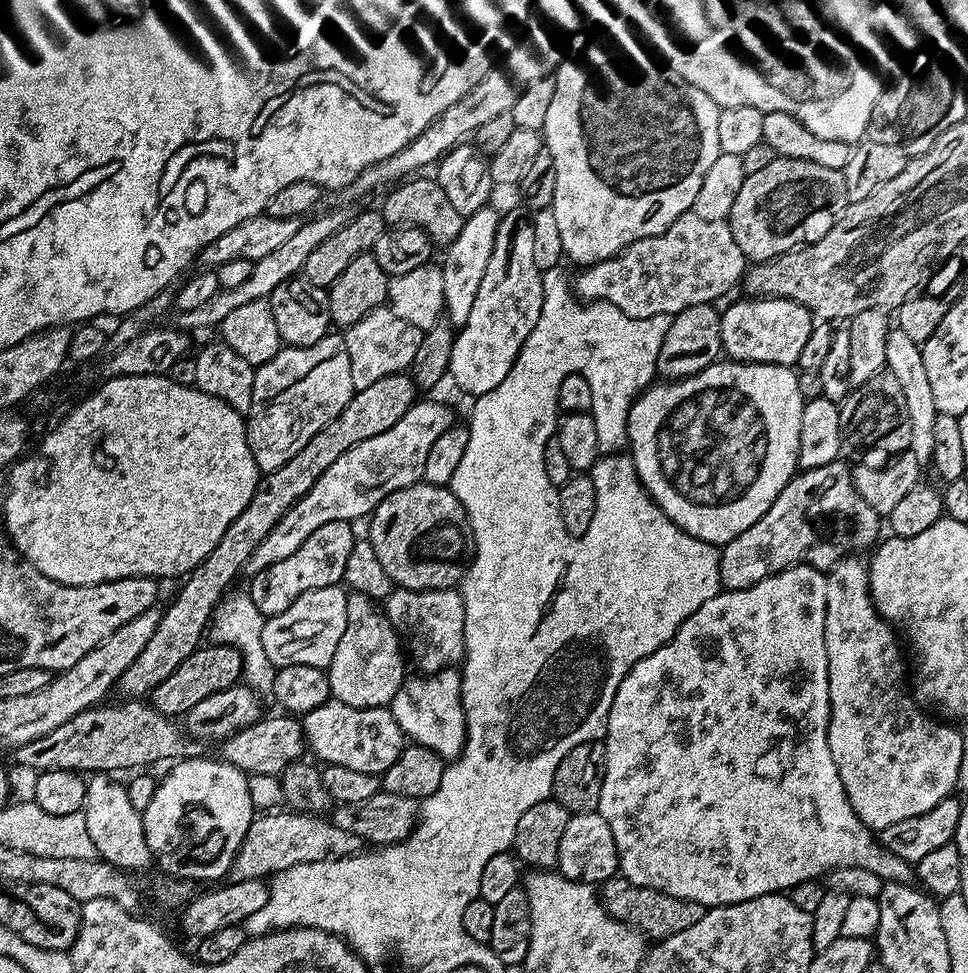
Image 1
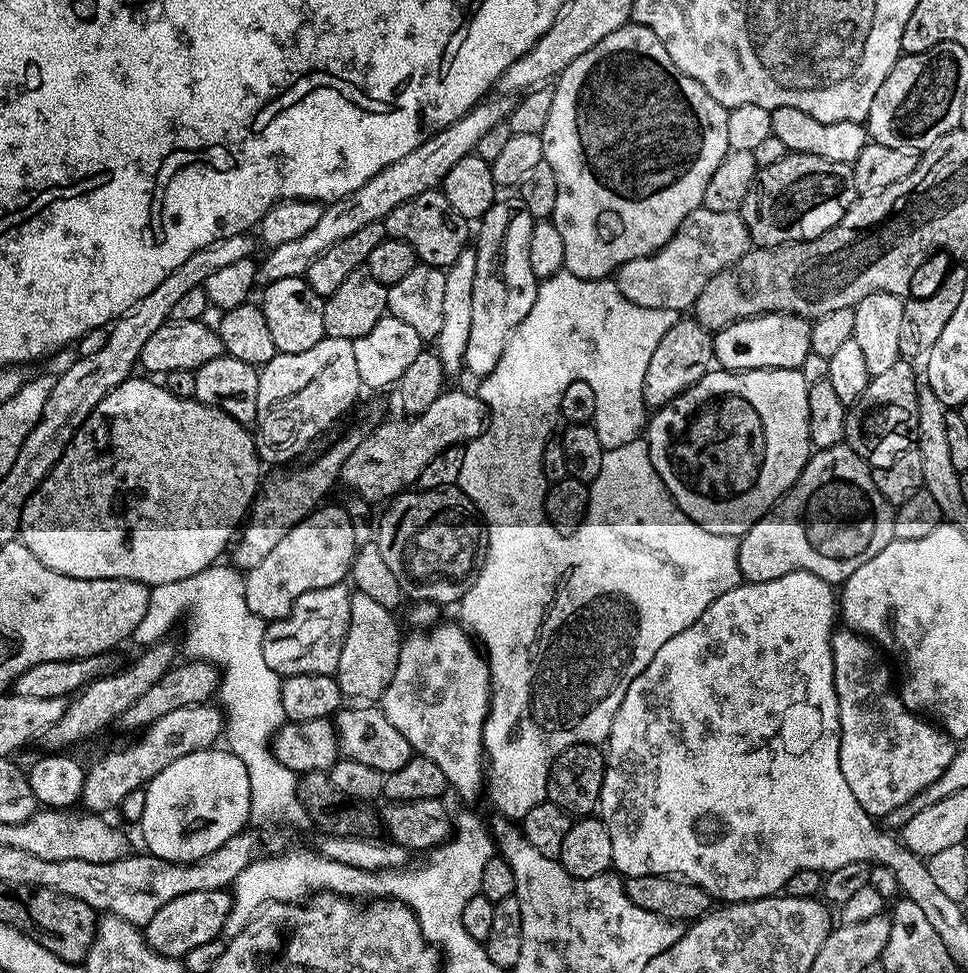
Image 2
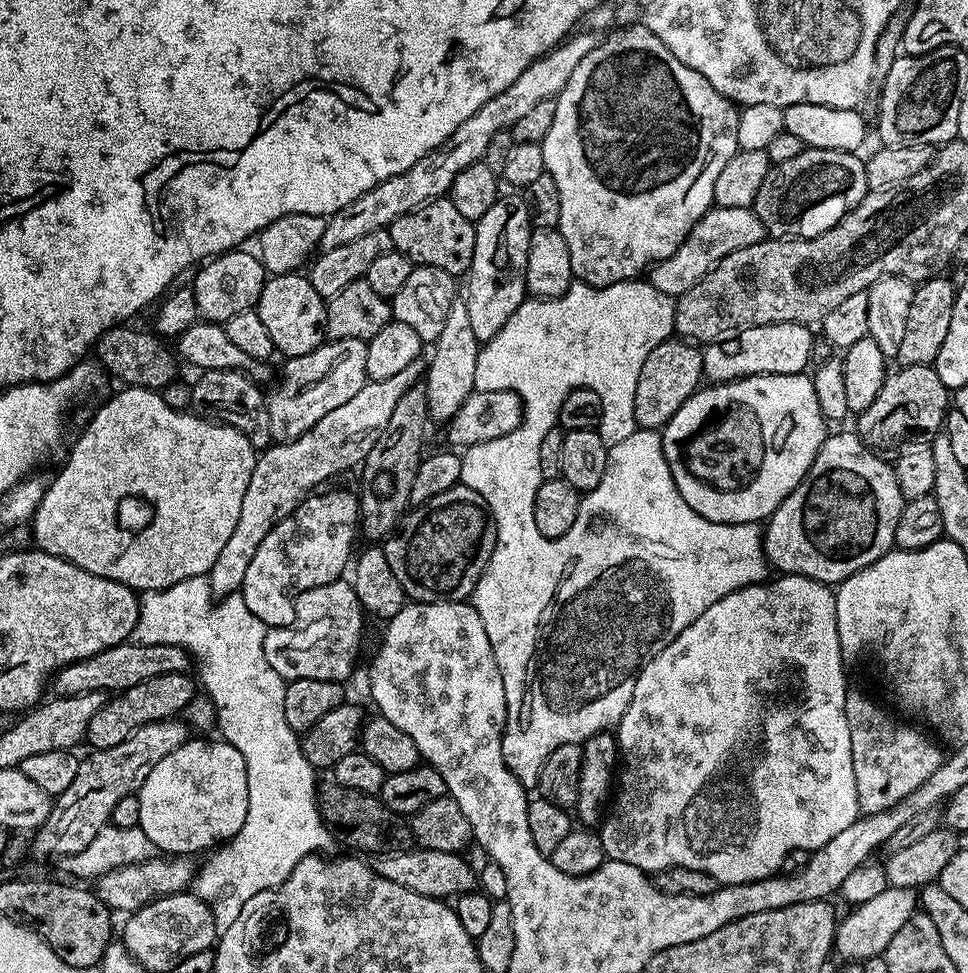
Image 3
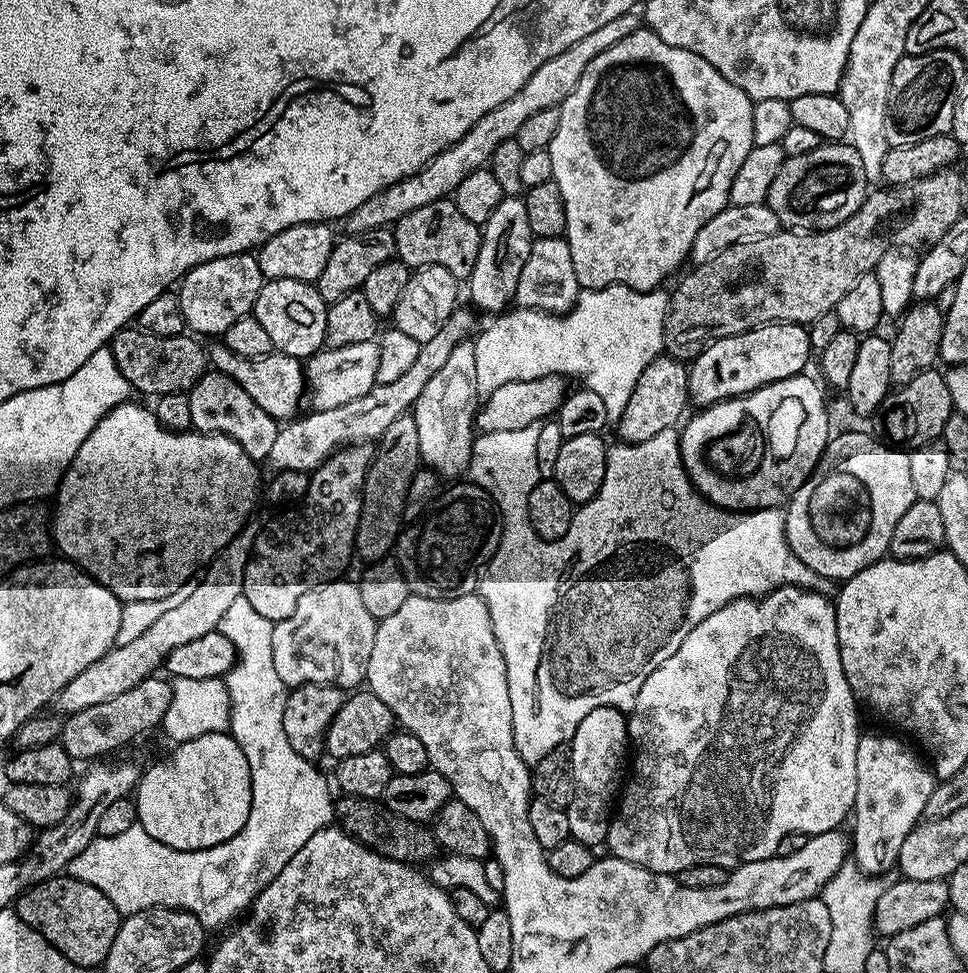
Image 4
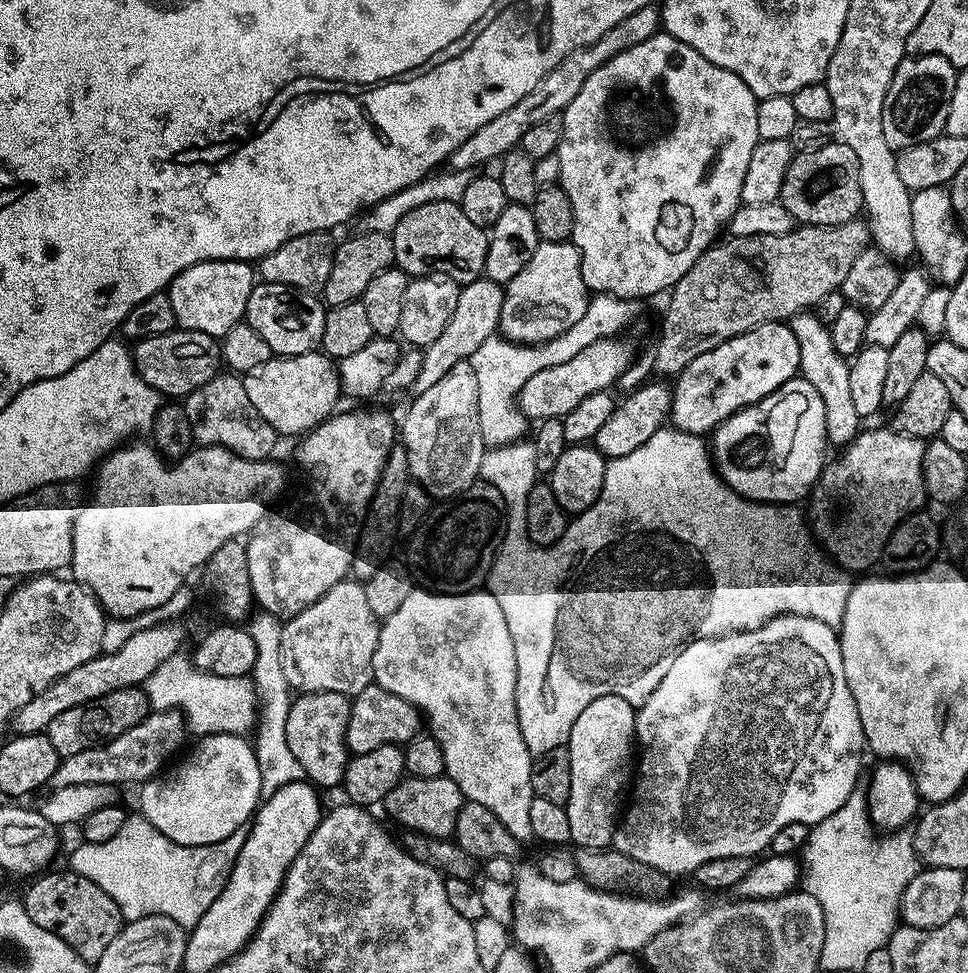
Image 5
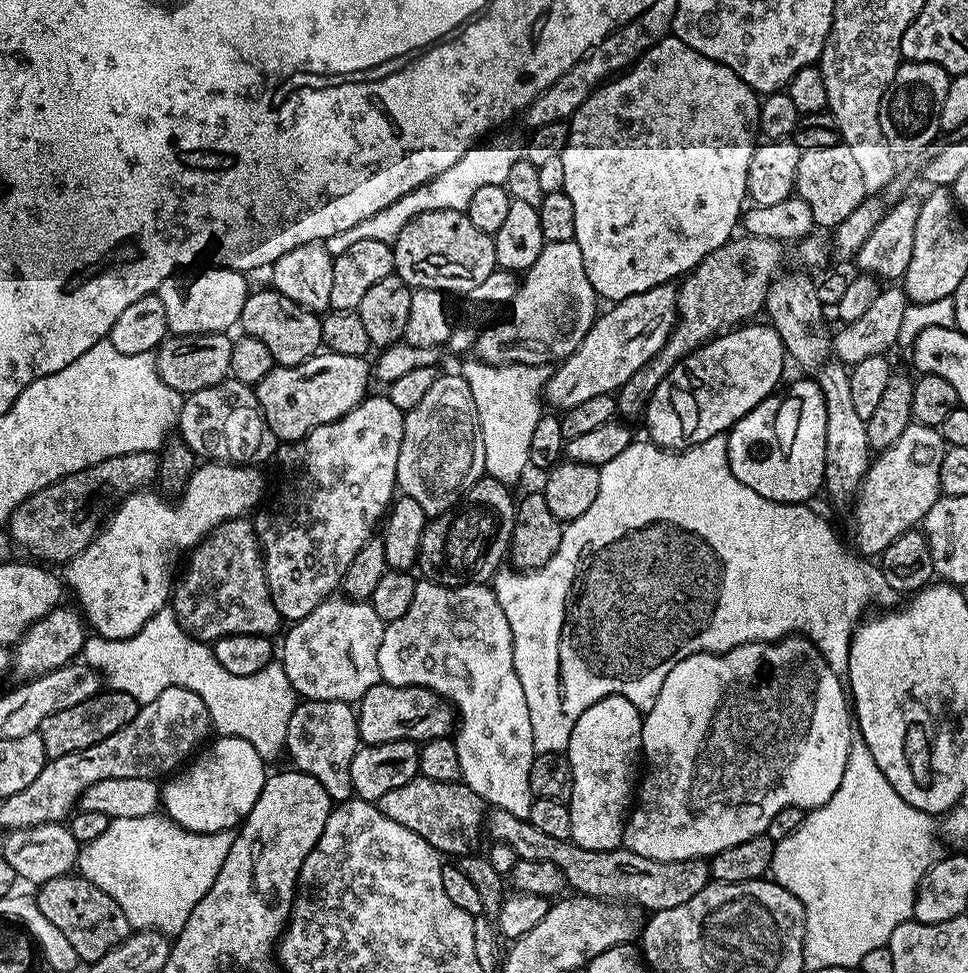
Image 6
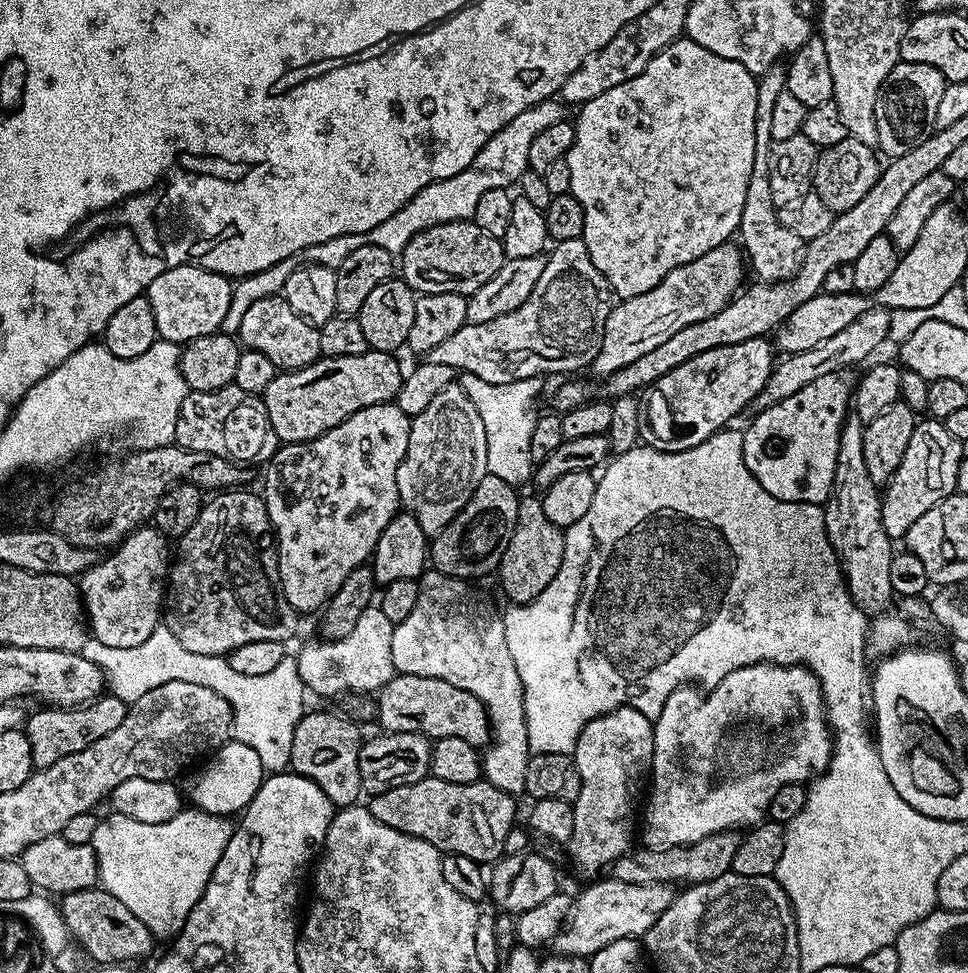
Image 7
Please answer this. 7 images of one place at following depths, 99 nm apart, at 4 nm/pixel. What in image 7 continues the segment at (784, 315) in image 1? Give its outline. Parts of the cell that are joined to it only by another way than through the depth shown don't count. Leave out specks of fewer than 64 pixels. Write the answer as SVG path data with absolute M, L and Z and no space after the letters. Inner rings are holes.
M764 338L738 342L734 346L718 346L718 350L706 350L706 354L698 354L698 358L690 358L690 362L674 366L670 374L662 374L662 378L650 385L642 396L643 443L659 452L681 452L706 442L706 438L729 427L733 423L732 419L743 408L747 409L762 386L766 386L766 378L770 378L774 363L772 352L773 345Z

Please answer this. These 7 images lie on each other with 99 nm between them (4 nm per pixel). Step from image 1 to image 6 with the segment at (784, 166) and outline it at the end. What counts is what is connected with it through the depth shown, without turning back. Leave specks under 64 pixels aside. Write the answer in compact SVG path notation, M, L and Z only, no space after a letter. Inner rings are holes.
M838 143L834 146L814 146L803 149L800 153L798 174L796 175L795 195L810 206L813 225L820 224L827 230L835 230L858 206L866 199L864 182L862 180L862 169L858 161L854 159L854 153L850 146Z

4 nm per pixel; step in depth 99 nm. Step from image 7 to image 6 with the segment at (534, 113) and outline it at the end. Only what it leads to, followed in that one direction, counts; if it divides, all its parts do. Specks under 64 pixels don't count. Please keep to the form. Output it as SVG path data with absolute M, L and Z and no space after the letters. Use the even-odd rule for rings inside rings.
M481 142L476 147L466 150L454 166L442 170L430 182L410 190L410 194L402 194L398 202L390 202L386 210L378 210L378 214L370 214L370 218L365 218L363 222L358 222L358 226L350 226L350 230L342 230L342 234L334 234L328 240L323 241L324 249L330 255L336 257L343 254L349 246L354 246L354 242L366 242L369 238L374 238L378 242L393 244L402 234L402 226L410 222L410 218L418 218L418 214L426 214L430 210L458 210L467 212L470 206L470 197L479 190L481 186L498 186L506 182L510 175L510 170L514 167L514 162L522 158L522 148L517 144L488 144Z

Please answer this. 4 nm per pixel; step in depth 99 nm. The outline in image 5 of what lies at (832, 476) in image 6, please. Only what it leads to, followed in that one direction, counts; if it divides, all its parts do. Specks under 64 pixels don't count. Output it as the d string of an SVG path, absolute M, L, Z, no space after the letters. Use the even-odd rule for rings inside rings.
M811 311L793 316L790 327L794 330L794 338L798 340L799 375L810 382L810 386L818 390L818 398L822 398L828 443L832 446L846 445L862 431L862 417L850 399L849 361L840 356L838 350L834 350L834 342L830 342L828 333L829 325L822 323Z

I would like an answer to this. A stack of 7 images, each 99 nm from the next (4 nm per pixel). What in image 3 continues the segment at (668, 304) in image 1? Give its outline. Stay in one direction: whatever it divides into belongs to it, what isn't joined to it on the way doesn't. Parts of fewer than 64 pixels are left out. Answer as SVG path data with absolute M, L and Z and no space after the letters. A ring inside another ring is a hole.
M713 206L693 226L690 234L686 234L682 246L678 246L678 250L674 250L674 254L670 254L670 258L652 265L646 279L649 284L662 290L662 294L679 298L682 294L686 294L686 290L690 290L690 286L694 286L702 278L706 278L708 271L718 262L722 262L722 258L726 258L726 254L734 254L734 250L754 246L764 239L766 239L766 233L762 222L758 218L758 214L751 208Z

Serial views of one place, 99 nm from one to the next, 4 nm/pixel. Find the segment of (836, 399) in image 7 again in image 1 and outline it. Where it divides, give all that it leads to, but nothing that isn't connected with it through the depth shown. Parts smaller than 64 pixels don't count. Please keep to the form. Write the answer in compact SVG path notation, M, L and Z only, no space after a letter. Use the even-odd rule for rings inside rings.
M717 362L711 364L706 370L702 370L693 376L687 376L684 380L653 383L637 395L629 410L629 434L628 445L632 458L632 465L640 483L648 491L652 501L668 515L686 534L698 538L707 544L723 546L729 544L742 530L750 530L766 510L782 494L784 487L792 481L792 477L798 471L796 459L798 458L798 434L802 430L802 410L806 401L798 390L798 375L791 367L783 364L745 364L743 362Z

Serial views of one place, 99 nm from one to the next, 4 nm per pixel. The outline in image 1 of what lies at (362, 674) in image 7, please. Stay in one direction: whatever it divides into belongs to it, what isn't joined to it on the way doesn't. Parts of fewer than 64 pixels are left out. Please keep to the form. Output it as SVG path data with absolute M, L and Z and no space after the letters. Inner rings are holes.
M331 584L325 588L310 590L306 594L302 594L290 607L282 610L282 614L267 617L260 637L262 638L262 650L266 650L266 658L271 662L273 669L295 664L327 669L346 627L347 596L348 592L340 584Z

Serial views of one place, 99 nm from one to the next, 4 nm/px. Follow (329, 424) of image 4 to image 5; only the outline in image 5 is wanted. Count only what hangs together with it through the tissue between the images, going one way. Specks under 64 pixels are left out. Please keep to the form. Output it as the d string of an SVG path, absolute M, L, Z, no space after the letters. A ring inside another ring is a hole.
M481 278L463 285L458 294L458 306L454 306L454 315L450 322L446 322L442 334L438 334L438 338L434 338L434 342L423 349L422 370L418 370L418 378L414 378L411 391L419 394L430 390L430 386L436 385L449 370L454 370L459 360L471 361L478 346L497 335L503 301L504 288L498 282Z

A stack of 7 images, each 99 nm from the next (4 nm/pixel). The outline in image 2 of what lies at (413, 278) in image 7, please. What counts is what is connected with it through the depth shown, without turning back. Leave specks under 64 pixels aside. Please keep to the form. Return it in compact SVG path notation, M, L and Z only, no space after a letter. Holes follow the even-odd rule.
M440 190L418 194L418 198L410 198L410 202L402 202L402 206L394 206L394 210L390 210L390 214L386 214L383 222L384 231L391 239L406 242L414 250L419 263L429 264L435 268L447 270L451 264L458 262L458 254L462 254L462 250L469 247L470 244L469 221L464 220L462 214L458 214L458 210L454 210L454 206L450 206L450 202L446 202L444 193Z

